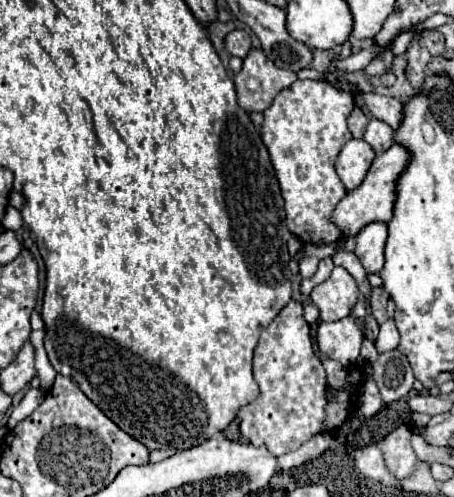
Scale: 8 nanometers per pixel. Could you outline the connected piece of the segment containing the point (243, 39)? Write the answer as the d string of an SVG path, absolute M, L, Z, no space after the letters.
M234 30L226 36L226 50L232 54L232 56L238 56L238 58L246 58L246 54L252 50L252 40L248 36L248 32L244 30Z

